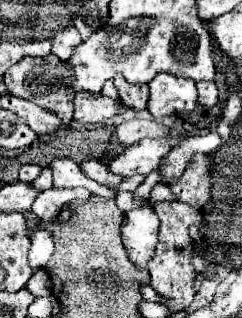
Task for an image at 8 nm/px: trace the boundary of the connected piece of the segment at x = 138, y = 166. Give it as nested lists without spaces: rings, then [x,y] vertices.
[[[165,138],[165,140],[143,140],[141,144],[135,144],[127,150],[123,150],[117,158],[113,158],[107,168],[113,174],[119,176],[133,176],[133,174],[143,174],[147,176],[149,172],[153,172],[161,160],[161,156],[165,156],[165,152],[169,152],[169,148],[173,148],[173,140]]]

